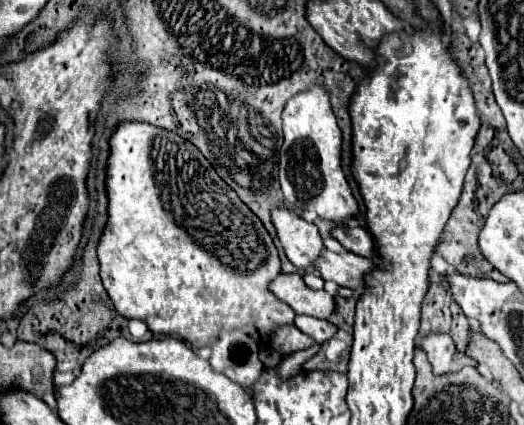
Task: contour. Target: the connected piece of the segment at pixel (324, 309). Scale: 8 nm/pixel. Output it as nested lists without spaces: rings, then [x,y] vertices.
[[[279,274],[271,282],[271,292],[287,302],[297,314],[307,314],[315,318],[329,318],[337,304],[335,296],[327,294],[325,290],[311,290],[305,286],[301,274]]]

